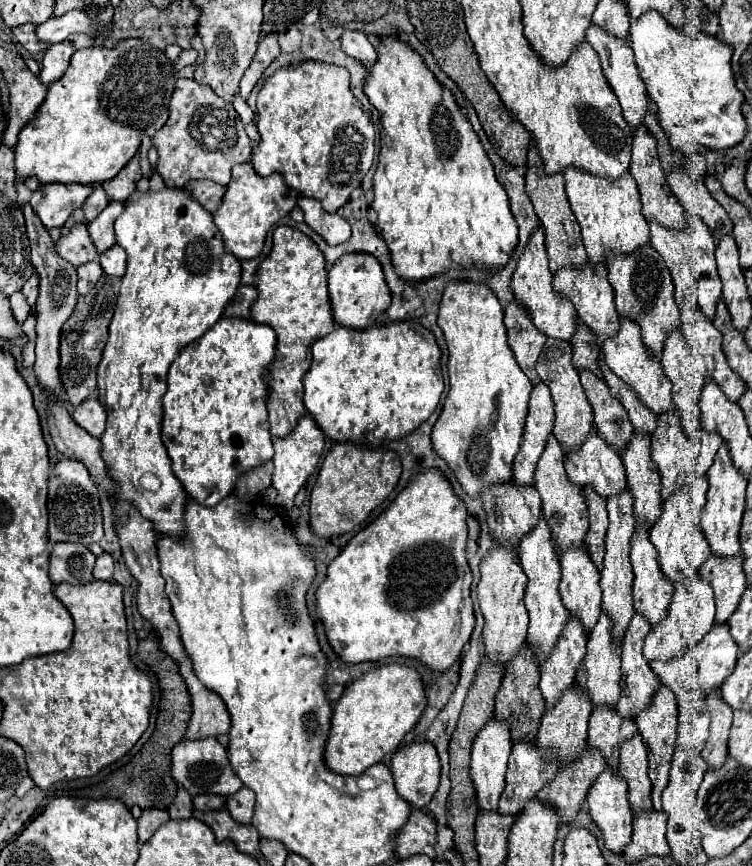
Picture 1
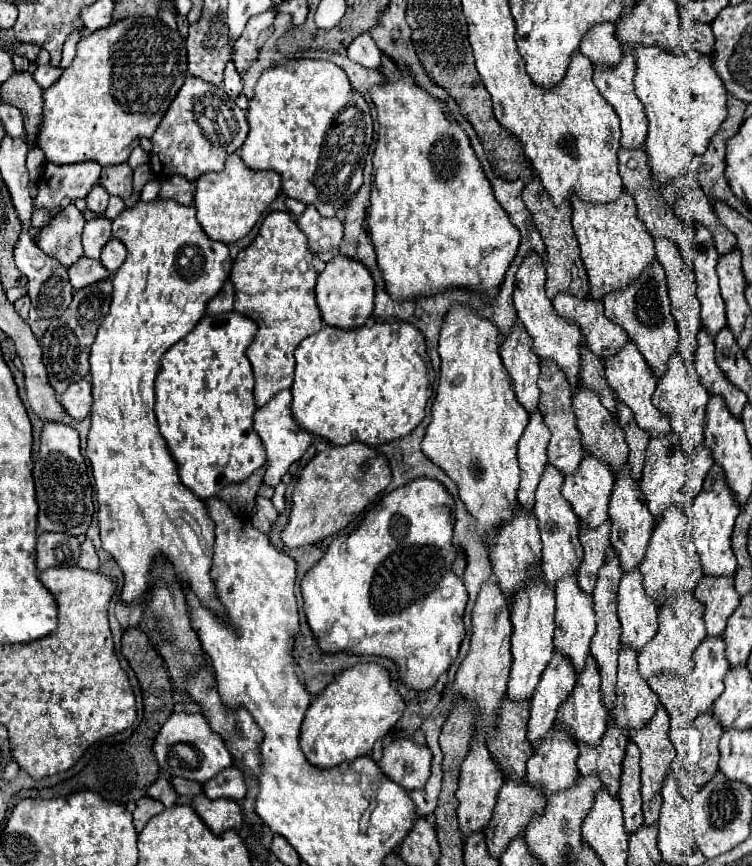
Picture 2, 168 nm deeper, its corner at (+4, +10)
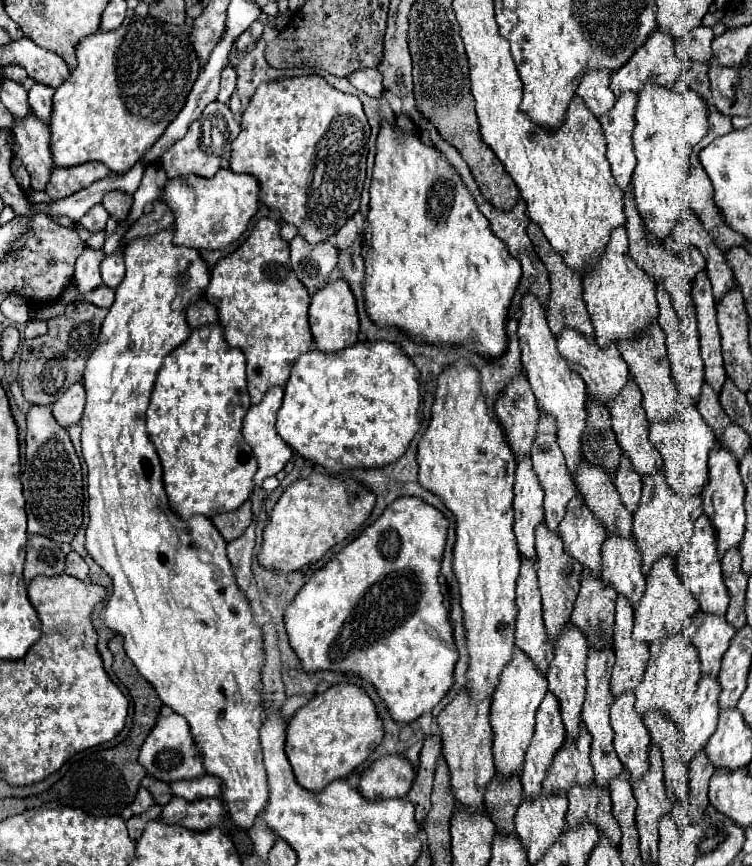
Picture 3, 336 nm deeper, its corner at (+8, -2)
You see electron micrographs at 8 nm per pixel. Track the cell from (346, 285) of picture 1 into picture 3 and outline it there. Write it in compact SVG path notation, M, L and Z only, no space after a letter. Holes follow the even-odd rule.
M332 281L324 289L316 291L316 295L310 301L308 321L310 321L316 349L320 349L324 353L336 353L336 351L342 351L342 349L354 345L358 341L360 325L358 325L356 301L354 301L354 295L352 295L348 283L346 281Z

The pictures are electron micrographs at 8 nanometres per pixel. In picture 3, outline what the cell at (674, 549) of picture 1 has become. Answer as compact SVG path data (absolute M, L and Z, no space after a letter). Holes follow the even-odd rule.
M666 555L666 559L658 559L654 563L650 575L646 577L646 591L634 611L636 619L634 619L632 637L636 641L650 645L654 639L662 639L666 635L672 635L672 633L680 631L684 627L684 623L698 611L698 601L686 591L682 579L676 573L678 571L674 565L674 557Z

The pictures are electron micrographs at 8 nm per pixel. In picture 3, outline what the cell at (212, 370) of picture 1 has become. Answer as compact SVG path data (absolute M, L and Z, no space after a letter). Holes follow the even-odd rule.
M210 325L208 329L208 341L202 341L198 329L194 329L190 337L164 359L146 411L146 429L162 461L168 503L182 519L192 515L214 517L220 513L218 509L224 509L224 513L236 511L254 491L256 457L242 437L242 419L250 407L246 391L246 359L240 349L226 343L220 325Z

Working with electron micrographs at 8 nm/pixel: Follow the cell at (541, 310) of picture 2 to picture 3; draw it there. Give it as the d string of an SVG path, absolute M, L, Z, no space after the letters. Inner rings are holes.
M532 293L522 299L522 317L520 317L520 327L518 327L518 337L520 337L520 347L522 347L522 367L532 387L532 393L536 397L538 411L554 417L556 439L564 453L566 467L570 475L574 477L582 461L582 433L586 429L586 401L588 401L586 385L582 383L582 379L578 379L578 375L568 371L566 361L562 361L562 357L558 355L556 339L550 333L548 323L546 323L546 313Z

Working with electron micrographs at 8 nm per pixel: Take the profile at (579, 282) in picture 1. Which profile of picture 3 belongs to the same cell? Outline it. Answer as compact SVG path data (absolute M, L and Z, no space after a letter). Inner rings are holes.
M566 329L558 337L558 351L566 359L568 367L584 379L588 395L594 401L612 403L616 399L616 395L622 391L622 387L628 383L628 377L630 377L628 375L628 365L620 357L616 345L608 345L608 347L600 349L596 343L590 343L590 341L582 339L582 335L578 331Z

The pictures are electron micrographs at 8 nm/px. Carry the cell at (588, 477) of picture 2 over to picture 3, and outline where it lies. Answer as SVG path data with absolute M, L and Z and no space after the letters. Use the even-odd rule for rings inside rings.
M580 497L568 503L566 517L560 523L560 537L564 541L564 551L578 559L592 577L598 577L602 571L600 547L608 535Z

